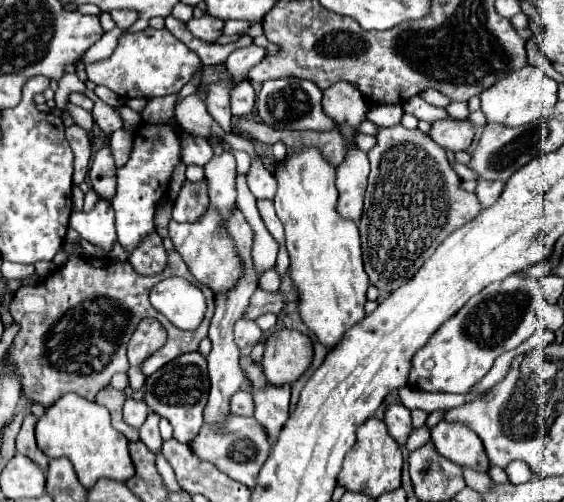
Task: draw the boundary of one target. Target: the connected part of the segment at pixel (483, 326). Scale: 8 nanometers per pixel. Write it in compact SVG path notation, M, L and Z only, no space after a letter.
M514 272L512 276L486 286L480 294L470 298L458 314L442 324L422 350L416 352L408 384L424 392L466 394L484 378L502 352L514 350L536 332L538 314L544 306L542 280L526 278L522 272Z

